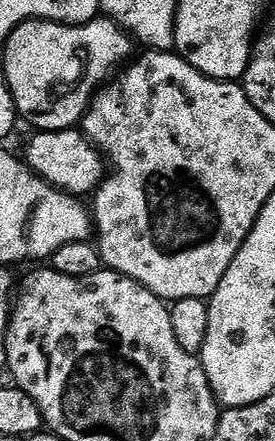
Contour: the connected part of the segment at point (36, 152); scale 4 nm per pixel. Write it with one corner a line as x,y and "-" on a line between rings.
80,129
42,130
25,146
23,161
44,182
50,182
57,190
74,196
92,195
107,173
107,163
100,150
81,133

